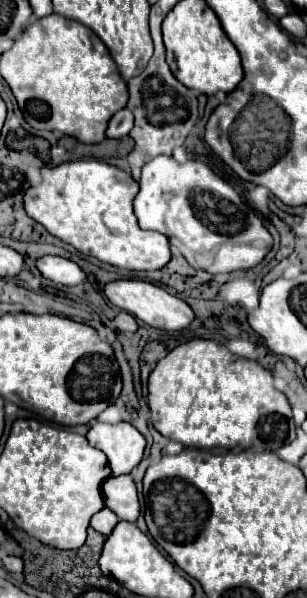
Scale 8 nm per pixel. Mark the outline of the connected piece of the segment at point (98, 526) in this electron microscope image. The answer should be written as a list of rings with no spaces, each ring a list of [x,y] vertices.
[[[108,507],[100,509],[100,511],[94,513],[92,519],[90,519],[90,527],[96,529],[96,531],[100,531],[102,535],[110,535],[112,529],[116,527],[116,523],[118,523],[118,517],[116,517]]]

